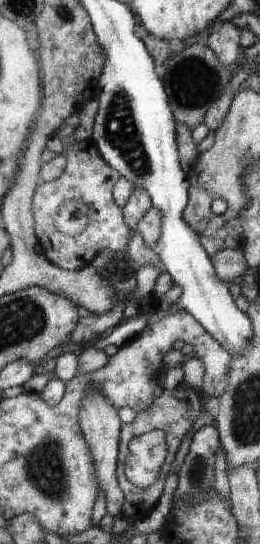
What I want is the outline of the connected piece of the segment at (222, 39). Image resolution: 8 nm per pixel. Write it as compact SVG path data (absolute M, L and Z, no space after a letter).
M217 22L203 43L225 66L235 66L242 55L238 44L239 29L231 22Z

